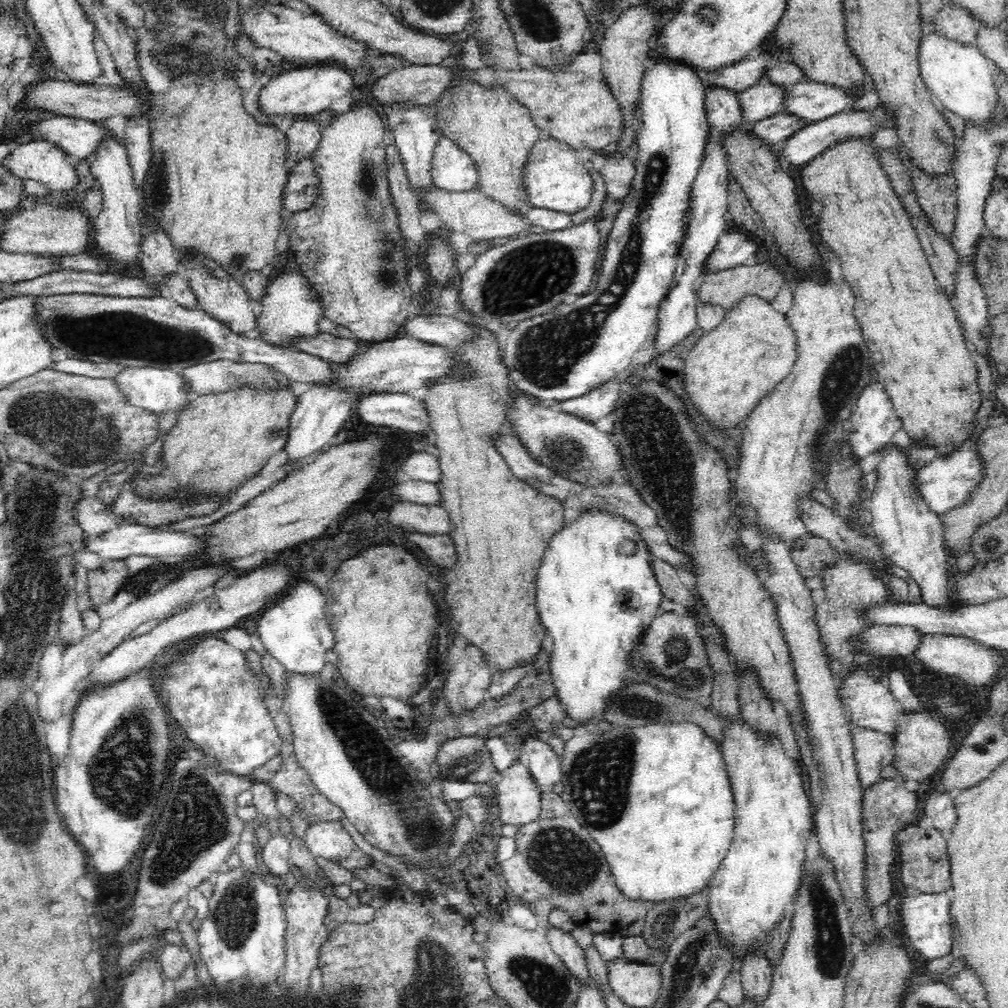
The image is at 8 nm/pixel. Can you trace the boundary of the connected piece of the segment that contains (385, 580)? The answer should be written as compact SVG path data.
M372 548L358 558L346 560L338 574L327 582L326 616L336 636L333 652L337 654L336 666L350 686L362 696L394 696L404 704L412 704L412 696L420 692L422 684L428 678L432 664L432 648L436 644L434 616L436 608L426 592L426 574L418 568L416 560L404 552L404 548Z

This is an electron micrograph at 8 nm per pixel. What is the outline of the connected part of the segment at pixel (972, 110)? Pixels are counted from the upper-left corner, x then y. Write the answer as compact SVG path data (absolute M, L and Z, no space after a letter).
M930 24L919 36L917 53L919 69L925 87L939 106L962 116L965 121L985 117L993 107L995 90L991 82L990 60L982 54L976 42L966 43Z

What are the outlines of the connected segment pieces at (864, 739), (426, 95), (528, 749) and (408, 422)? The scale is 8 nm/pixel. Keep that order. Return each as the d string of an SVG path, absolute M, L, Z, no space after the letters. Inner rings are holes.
M852 727L855 760L860 782L864 788L877 783L882 768L893 764L895 756L894 733L885 733L870 727Z
M446 64L405 65L379 78L372 94L386 108L396 99L418 99L428 103L449 83L450 73Z
M538 735L525 736L520 742L521 754L525 756L542 792L550 790L552 784L562 780L560 754L556 754L548 742L544 742Z
M406 393L370 396L362 400L357 412L362 420L373 425L408 430L412 434L426 434L430 429L421 401Z

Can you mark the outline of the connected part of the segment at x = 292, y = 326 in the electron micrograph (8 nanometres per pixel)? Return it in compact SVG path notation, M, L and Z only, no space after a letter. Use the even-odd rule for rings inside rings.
M290 262L290 268L286 268L276 280L272 281L261 299L263 310L257 319L261 328L260 338L264 338L273 344L286 345L286 342L296 334L316 334L317 318L322 314L319 299L311 290L304 277L298 274L296 268Z

